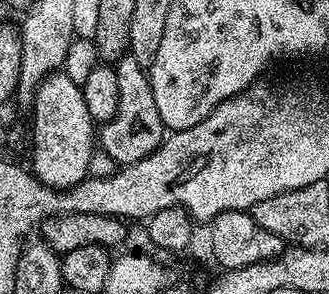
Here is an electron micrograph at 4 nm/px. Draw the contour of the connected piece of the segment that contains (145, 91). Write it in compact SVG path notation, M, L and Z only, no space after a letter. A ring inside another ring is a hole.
M125 53L115 63L119 76L119 108L115 108L115 116L111 120L100 123L99 150L118 167L130 166L155 152L165 141L167 131L159 116L159 108L155 104L155 92L151 92L151 84L146 69L138 64L135 56Z

